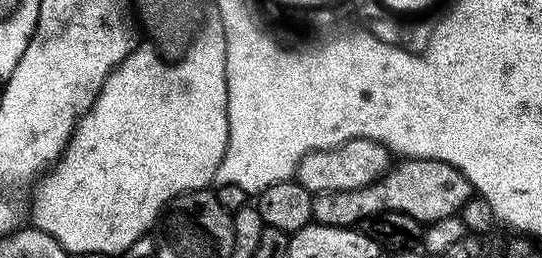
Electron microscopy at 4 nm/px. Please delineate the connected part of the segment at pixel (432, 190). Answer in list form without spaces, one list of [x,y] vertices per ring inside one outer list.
[[[404,158],[365,188],[313,195],[312,218],[317,224],[350,228],[359,225],[366,216],[376,216],[379,212],[401,212],[410,214],[410,218],[427,226],[436,220],[457,215],[462,205],[473,195],[471,182],[454,166],[441,160]]]

